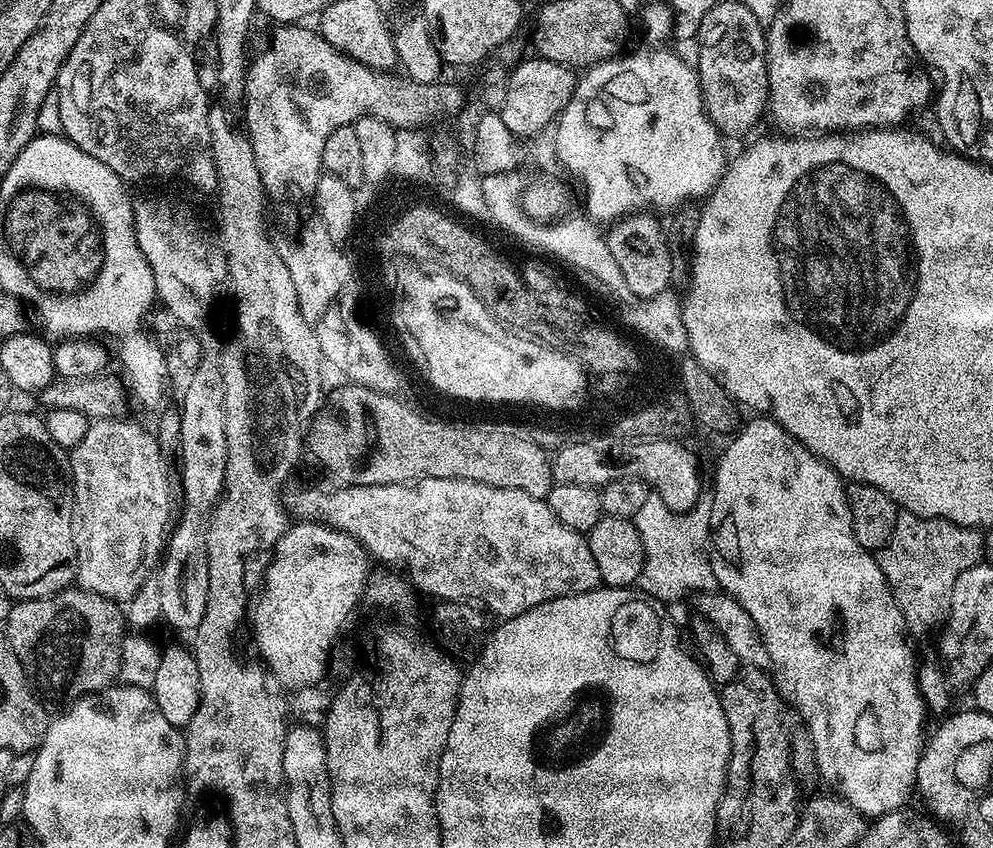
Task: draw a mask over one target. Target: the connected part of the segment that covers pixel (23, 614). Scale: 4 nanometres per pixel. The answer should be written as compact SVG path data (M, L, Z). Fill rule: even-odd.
M76 588L65 589L63 593L41 597L39 600L13 603L6 621L10 646L14 654L18 654L24 672L35 687L43 695L58 693L64 698L70 698L69 700L101 692L117 683L122 672L120 655L124 653L124 628L126 629L126 616L117 601Z

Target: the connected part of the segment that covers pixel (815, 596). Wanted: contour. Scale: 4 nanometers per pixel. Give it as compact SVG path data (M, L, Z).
M764 414L752 419L756 420L750 421L744 429L741 427L731 437L733 440L725 446L724 453L716 464L716 489L710 493L712 502L710 548L714 578L717 585L729 596L733 596L746 610L746 614L750 614L750 618L754 618L754 626L758 626L766 642L766 650L772 659L776 690L791 707L793 704L800 711L801 718L805 720L801 721L806 725L812 739L816 751L816 771L822 777L823 783L825 780L826 783L833 784L837 788L833 789L843 797L843 800L865 818L901 811L907 805L904 803L916 792L918 762L926 743L926 731L924 732L926 709L916 681L918 660L912 657L912 648L908 645L910 633L904 615L896 605L894 594L882 574L880 563L876 561L875 555L869 549L862 547L858 538L854 538L845 481L825 460L819 460L813 452L806 450L806 446L802 446L802 442L795 440L777 420Z

